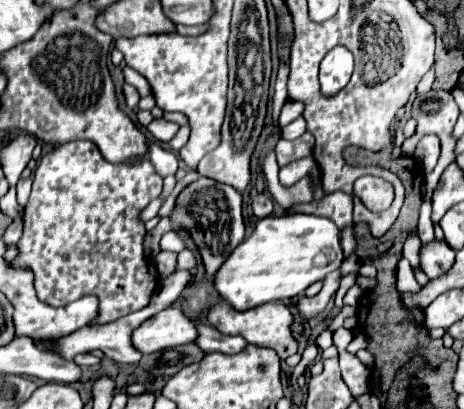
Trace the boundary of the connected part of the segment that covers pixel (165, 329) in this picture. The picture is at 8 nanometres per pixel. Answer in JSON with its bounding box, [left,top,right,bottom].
[131,306,197,354]

